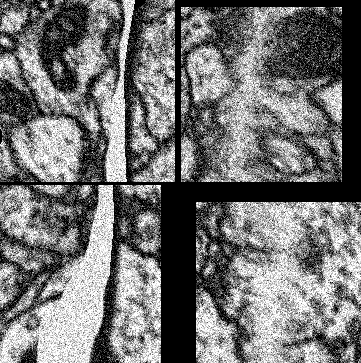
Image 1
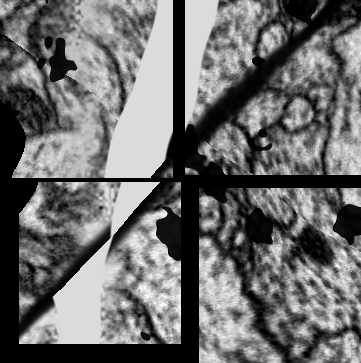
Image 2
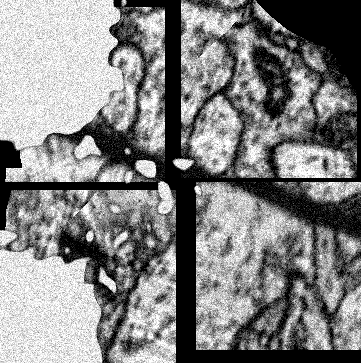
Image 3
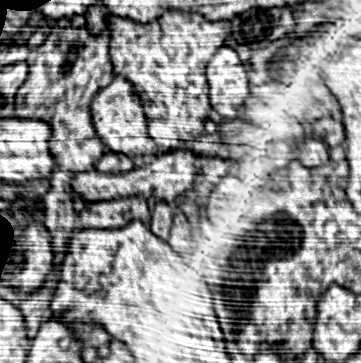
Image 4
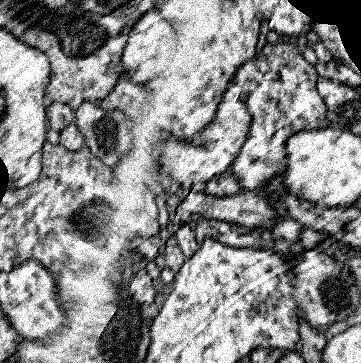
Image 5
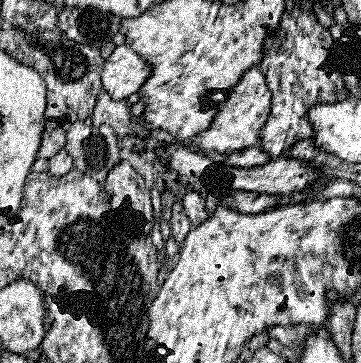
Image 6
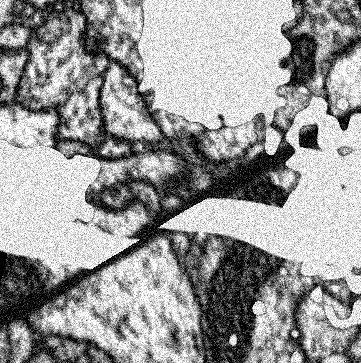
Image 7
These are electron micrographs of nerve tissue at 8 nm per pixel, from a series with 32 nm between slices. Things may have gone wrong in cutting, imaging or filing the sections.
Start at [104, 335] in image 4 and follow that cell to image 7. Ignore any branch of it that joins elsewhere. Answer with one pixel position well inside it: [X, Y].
[65, 349]

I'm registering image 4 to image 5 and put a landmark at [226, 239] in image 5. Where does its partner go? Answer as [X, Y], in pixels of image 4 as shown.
[116, 219]

